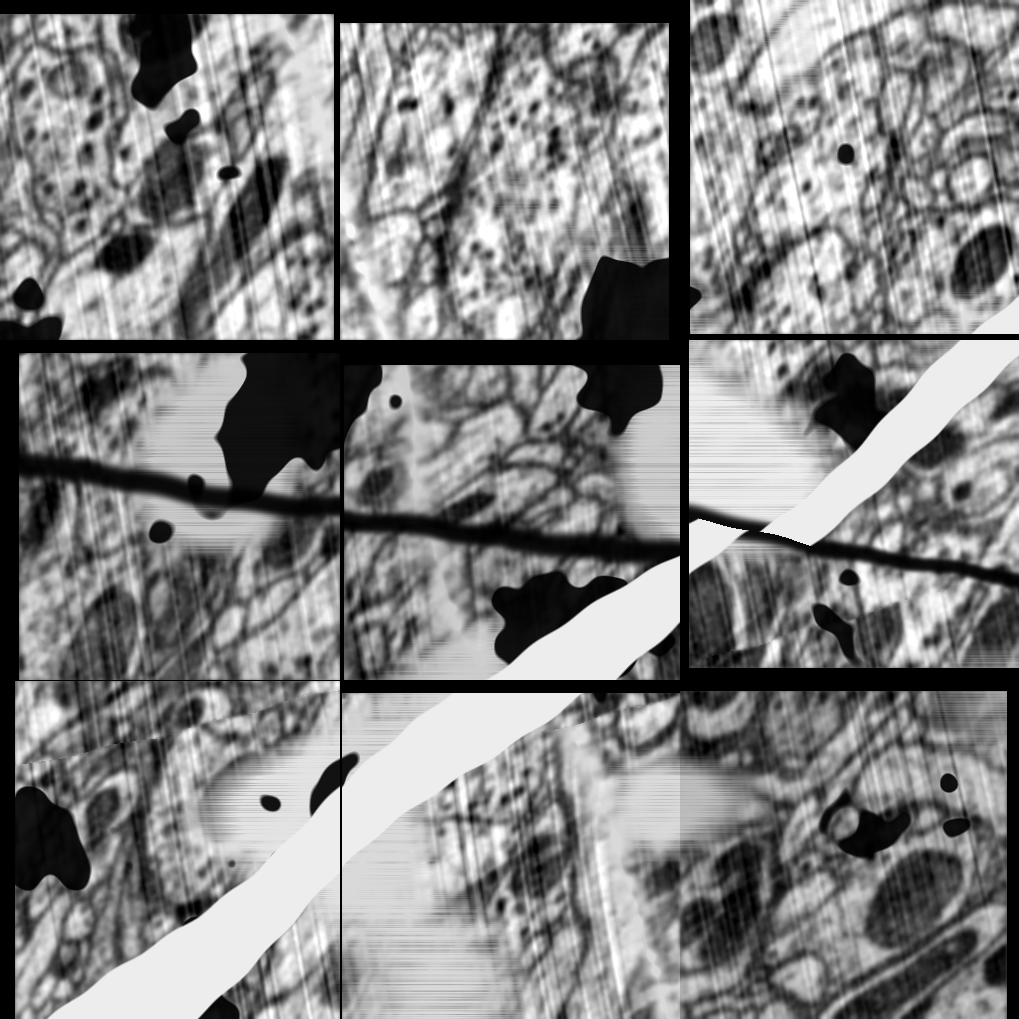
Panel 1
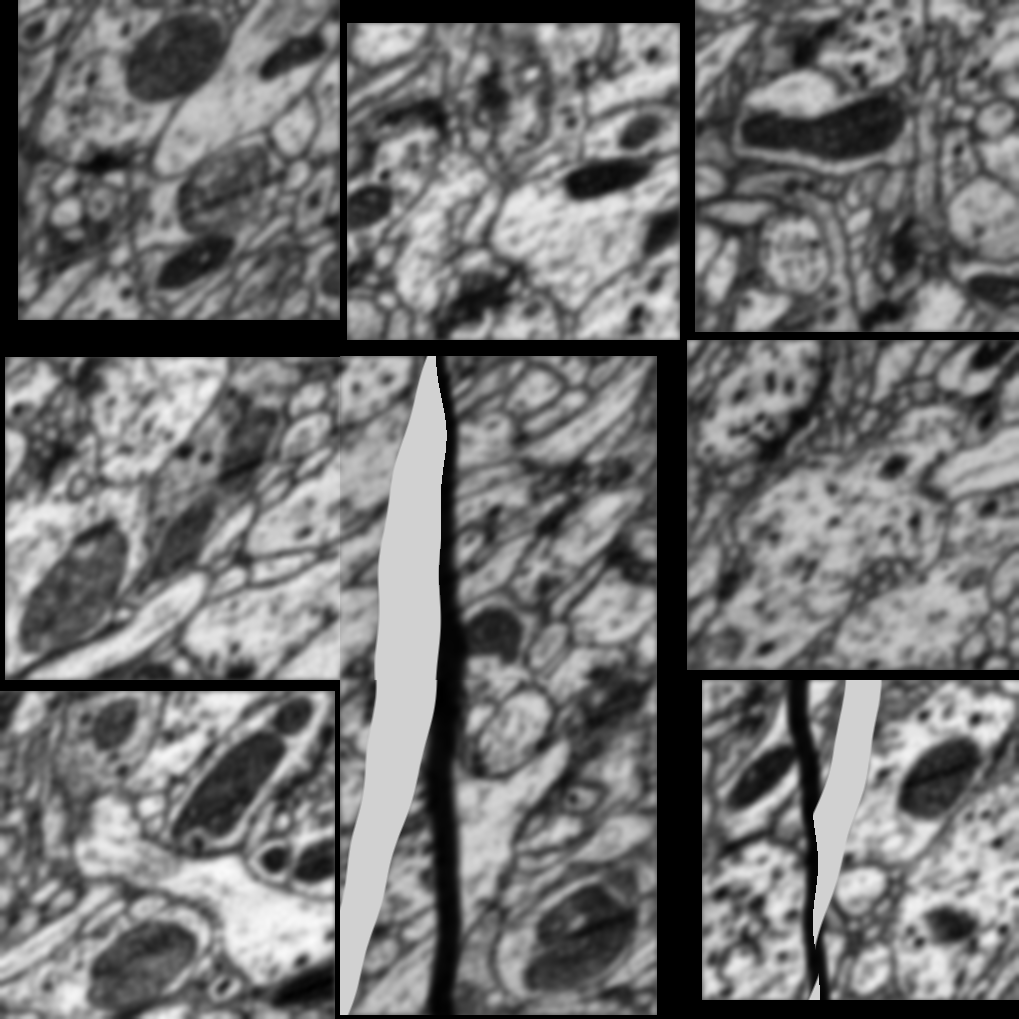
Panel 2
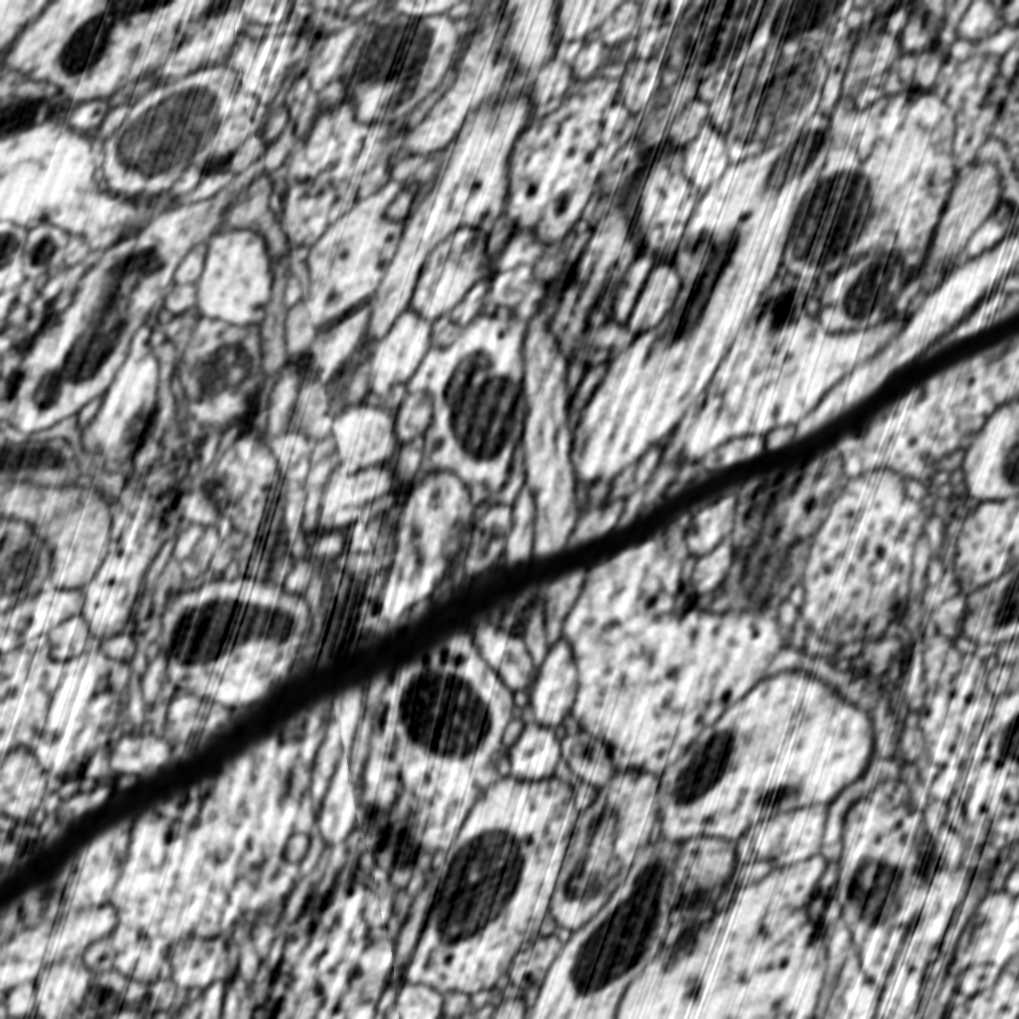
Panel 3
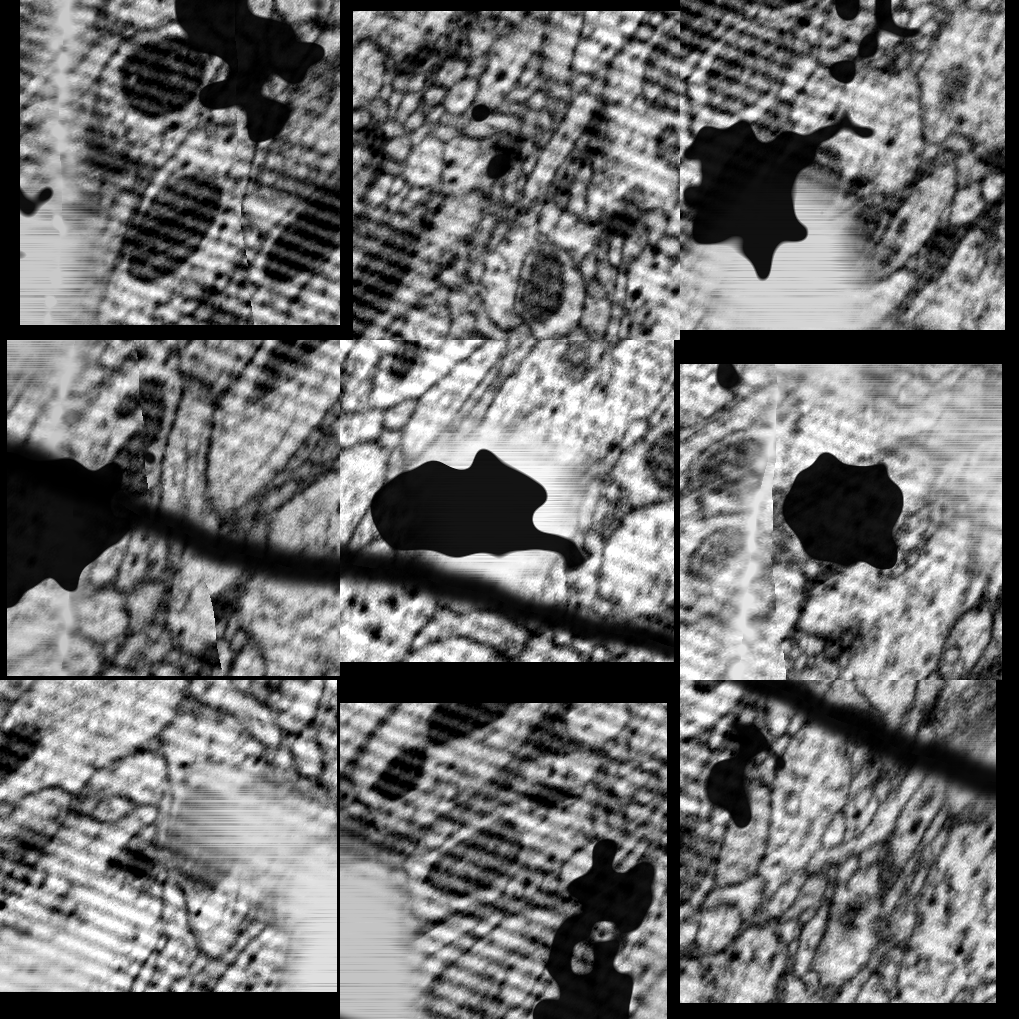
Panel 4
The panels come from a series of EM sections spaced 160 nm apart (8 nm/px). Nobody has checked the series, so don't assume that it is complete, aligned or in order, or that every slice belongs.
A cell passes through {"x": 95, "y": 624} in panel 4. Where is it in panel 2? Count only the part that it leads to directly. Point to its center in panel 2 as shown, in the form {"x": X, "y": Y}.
{"x": 571, "y": 400}

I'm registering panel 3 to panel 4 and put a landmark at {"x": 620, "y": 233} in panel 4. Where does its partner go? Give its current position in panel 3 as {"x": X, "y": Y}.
{"x": 254, "y": 877}

